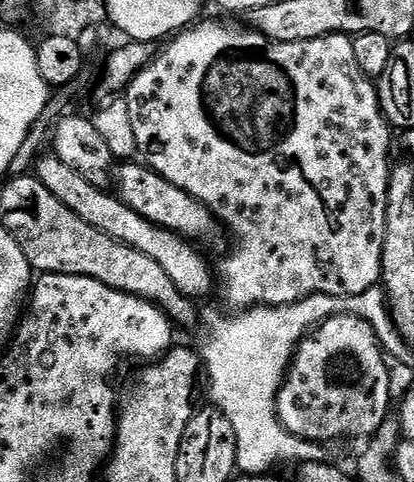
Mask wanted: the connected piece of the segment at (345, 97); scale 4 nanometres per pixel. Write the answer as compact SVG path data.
M202 21L174 34L162 46L164 49L156 52L154 59L141 72L136 73L127 85L125 100L142 164L169 183L181 187L181 191L189 191L189 195L205 203L205 207L209 207L225 226L226 232L228 229L235 236L236 245L232 247L231 254L220 263L219 269L217 265L218 276L219 273L223 276L224 299L232 305L232 310L242 311L257 305L297 303L314 293L356 297L376 288L383 275L381 253L385 251L385 203L389 195L389 175L393 161L393 130L383 118L376 82L366 77L361 67L357 67L351 37L346 33L330 33L308 41L281 43L271 41L265 34L256 33L254 29L242 24Z

